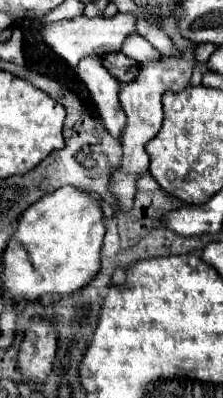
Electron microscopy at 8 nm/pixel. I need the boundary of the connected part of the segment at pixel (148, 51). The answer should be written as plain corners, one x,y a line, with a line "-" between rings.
128,37
121,48
121,52
139,63
147,63
147,61
161,61
163,55
151,47
149,41
145,41
143,37

